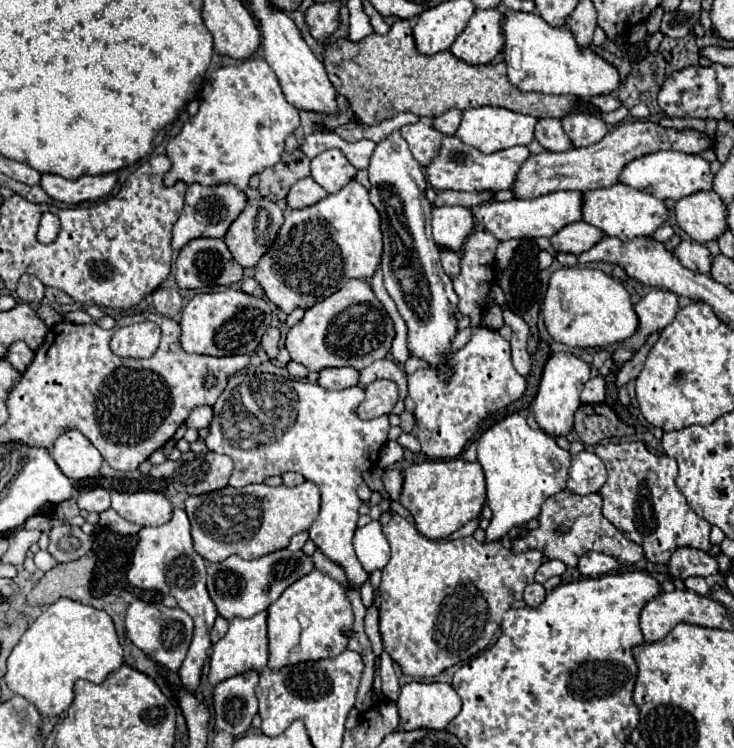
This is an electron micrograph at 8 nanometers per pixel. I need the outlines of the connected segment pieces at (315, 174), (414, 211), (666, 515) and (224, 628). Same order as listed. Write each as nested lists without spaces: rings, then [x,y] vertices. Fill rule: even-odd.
[[[326,150],[312,160],[312,178],[328,192],[338,192],[344,184],[354,180],[356,168],[340,150]]]
[[[398,130],[376,144],[374,154],[370,156],[368,174],[372,184],[370,202],[380,214],[380,228],[384,236],[384,252],[380,262],[384,272],[384,288],[396,302],[400,316],[406,320],[410,354],[424,358],[432,364],[432,368],[440,368],[442,356],[448,354],[450,340],[458,332],[458,296],[448,274],[440,266],[438,248],[432,238],[432,208],[424,194],[426,176]]]
[[[642,442],[606,444],[606,446],[600,444],[600,446],[596,446],[596,456],[602,458],[602,462],[606,464],[606,470],[608,470],[608,480],[600,490],[600,496],[604,500],[602,514],[620,532],[624,532],[628,540],[636,542],[644,550],[646,560],[650,560],[654,564],[666,564],[670,560],[670,554],[682,546],[710,552],[710,548],[712,548],[710,538],[708,538],[710,536],[710,524],[704,518],[696,516],[696,512],[688,506],[686,498],[678,490],[678,486],[676,486],[676,476],[678,476],[676,460],[672,460],[670,456],[656,456],[656,454],[648,452]]]
[[[218,616],[216,618],[216,622],[214,622],[214,628],[212,628],[212,632],[210,632],[210,640],[212,640],[212,644],[216,644],[220,638],[224,638],[226,636],[226,632],[228,632],[228,620],[224,620],[222,616]]]

